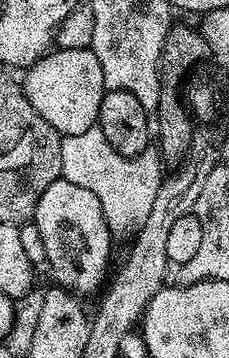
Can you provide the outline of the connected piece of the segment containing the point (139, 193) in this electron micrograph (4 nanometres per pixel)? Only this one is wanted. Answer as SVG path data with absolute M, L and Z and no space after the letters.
M94 126L91 130L83 130L83 134L64 137L61 142L61 153L62 177L67 182L75 182L75 186L83 186L83 190L91 190L91 194L99 198L99 206L103 206L103 218L114 237L125 235L128 237L130 233L140 228L143 222L147 222L147 214L151 214L151 205L155 203L155 194L159 194L159 186L163 179L163 171L161 172L163 161L156 151L143 151L136 158L119 154L111 150L107 138L103 138L103 130Z

